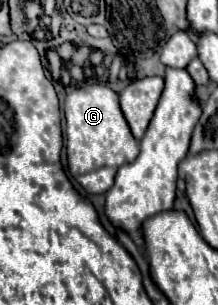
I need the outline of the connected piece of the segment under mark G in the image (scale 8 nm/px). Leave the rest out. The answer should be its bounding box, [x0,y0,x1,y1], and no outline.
[64,85,138,193]

